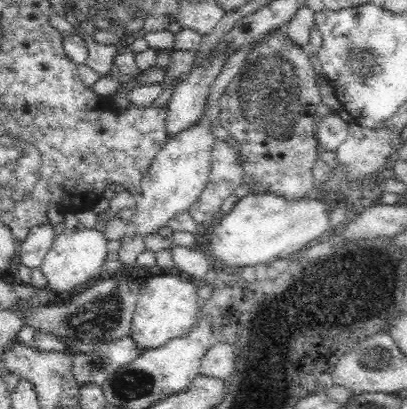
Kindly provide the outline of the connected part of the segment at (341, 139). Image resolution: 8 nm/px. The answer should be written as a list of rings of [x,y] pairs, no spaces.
[[[329,114],[317,120],[316,137],[320,152],[336,152],[349,138],[348,119],[340,114]]]

